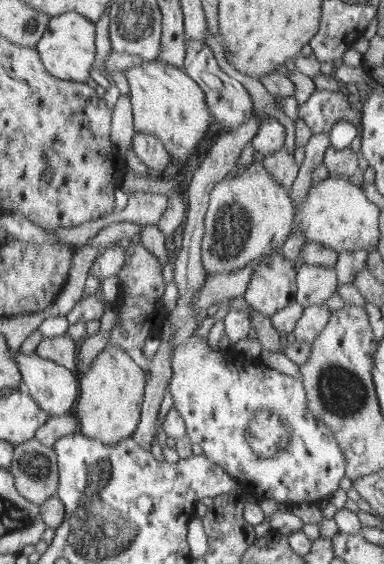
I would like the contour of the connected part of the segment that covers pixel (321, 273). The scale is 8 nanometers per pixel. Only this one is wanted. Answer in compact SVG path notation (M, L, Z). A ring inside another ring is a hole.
M301 264L296 270L294 302L303 308L320 304L336 291L337 285L333 266Z

